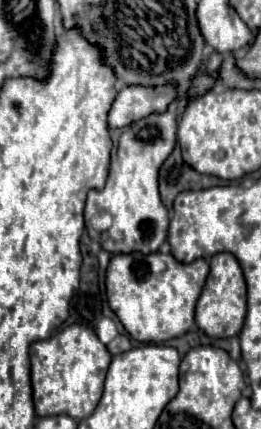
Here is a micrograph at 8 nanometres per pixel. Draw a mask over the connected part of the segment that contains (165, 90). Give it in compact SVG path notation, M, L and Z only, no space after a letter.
M172 83L146 87L146 85L126 85L120 89L118 97L112 103L112 109L108 113L108 125L110 129L126 127L134 121L152 113L162 113L166 107L178 97L178 87Z

